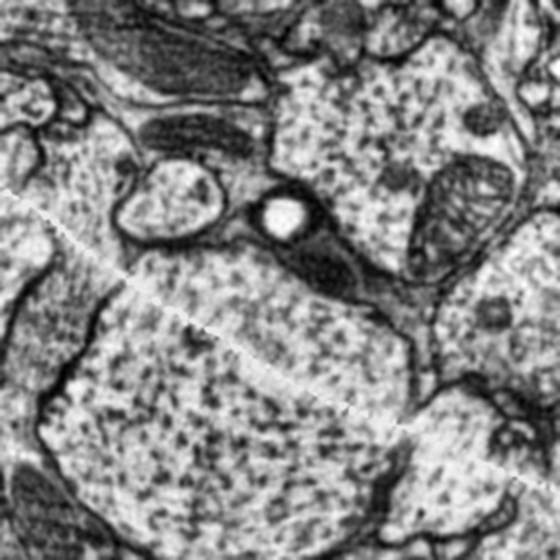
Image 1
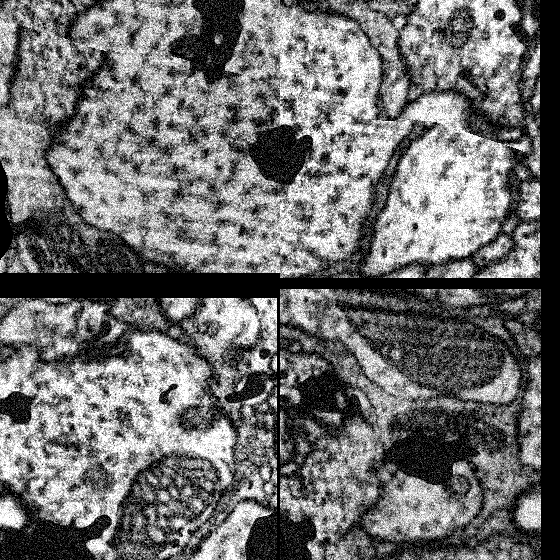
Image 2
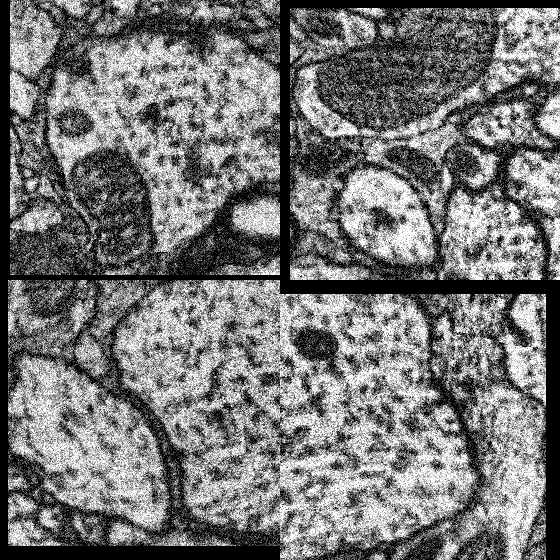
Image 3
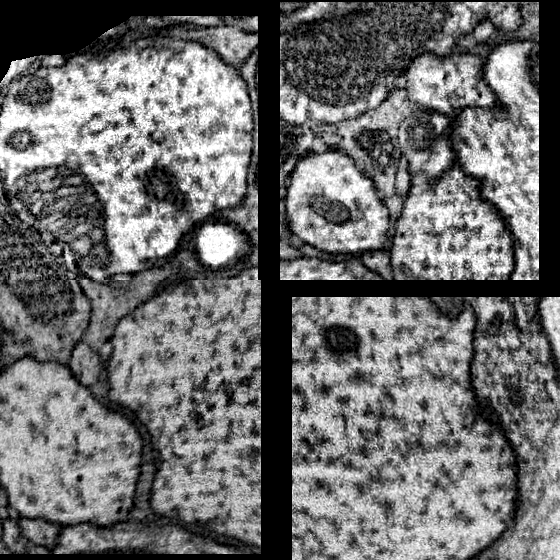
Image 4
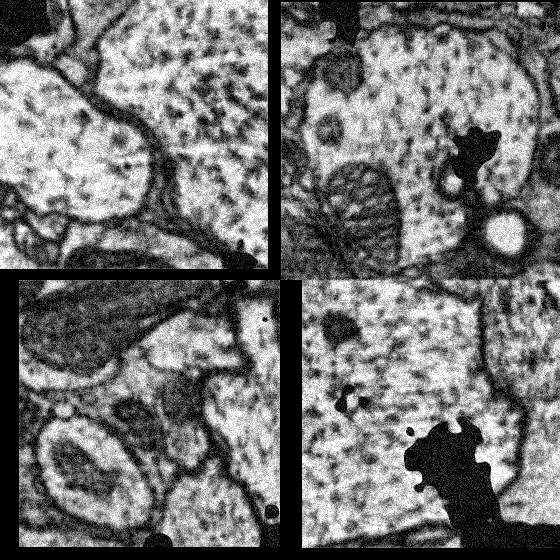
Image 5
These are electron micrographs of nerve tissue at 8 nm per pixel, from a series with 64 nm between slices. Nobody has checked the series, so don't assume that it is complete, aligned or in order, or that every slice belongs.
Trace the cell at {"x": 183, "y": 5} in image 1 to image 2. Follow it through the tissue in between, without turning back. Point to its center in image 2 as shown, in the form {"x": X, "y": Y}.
{"x": 461, "y": 294}

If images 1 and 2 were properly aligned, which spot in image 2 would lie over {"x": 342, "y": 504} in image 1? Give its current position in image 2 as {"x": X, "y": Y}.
{"x": 314, "y": 237}

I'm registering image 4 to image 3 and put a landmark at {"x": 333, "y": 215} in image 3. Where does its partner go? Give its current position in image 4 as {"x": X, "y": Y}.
{"x": 286, "y": 215}

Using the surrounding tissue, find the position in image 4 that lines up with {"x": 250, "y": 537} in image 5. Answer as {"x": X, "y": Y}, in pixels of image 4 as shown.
{"x": 496, "y": 260}

